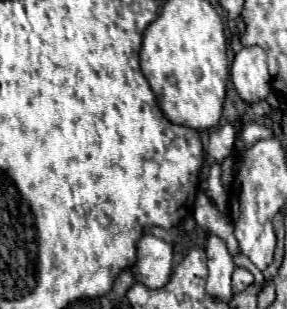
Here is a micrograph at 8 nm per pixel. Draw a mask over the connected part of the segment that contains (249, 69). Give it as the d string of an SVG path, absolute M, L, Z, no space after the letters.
M258 46L242 48L232 62L230 78L244 102L254 104L264 100L270 94L270 74L264 50Z

